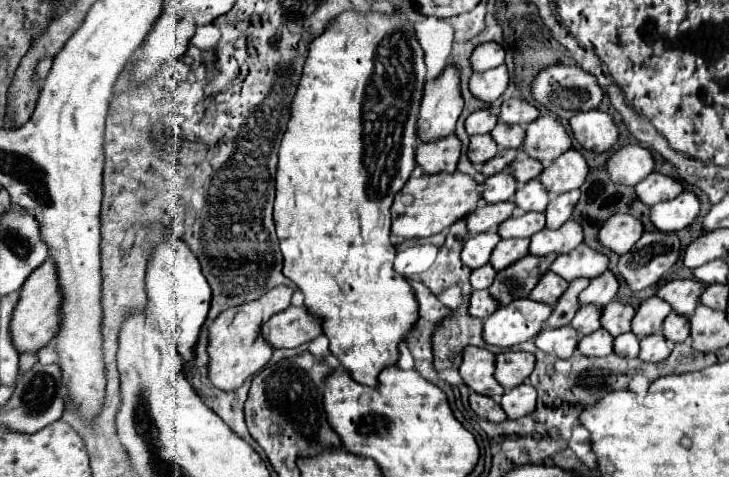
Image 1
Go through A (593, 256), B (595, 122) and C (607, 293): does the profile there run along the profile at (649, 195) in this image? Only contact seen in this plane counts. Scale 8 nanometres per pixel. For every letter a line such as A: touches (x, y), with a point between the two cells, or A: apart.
A: apart
B: apart
C: apart

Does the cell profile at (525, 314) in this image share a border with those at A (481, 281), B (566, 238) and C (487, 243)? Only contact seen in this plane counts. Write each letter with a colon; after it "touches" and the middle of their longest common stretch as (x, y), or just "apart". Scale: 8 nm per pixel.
A: apart
B: apart
C: apart

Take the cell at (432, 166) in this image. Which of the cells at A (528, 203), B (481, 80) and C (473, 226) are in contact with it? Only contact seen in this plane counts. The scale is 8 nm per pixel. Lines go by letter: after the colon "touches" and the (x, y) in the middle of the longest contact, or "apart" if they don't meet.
A: apart
B: apart
C: apart

